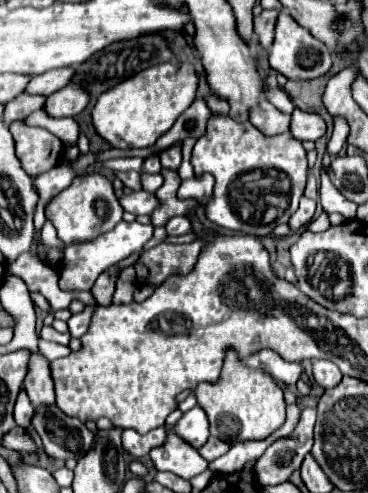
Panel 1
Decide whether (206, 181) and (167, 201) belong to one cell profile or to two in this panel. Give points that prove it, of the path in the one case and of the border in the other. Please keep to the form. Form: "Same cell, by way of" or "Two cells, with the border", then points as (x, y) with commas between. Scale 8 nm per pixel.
Two cells, with the border (181, 181), (181, 185), (178, 189), (177, 196), (181, 200), (192, 198), (198, 204)

